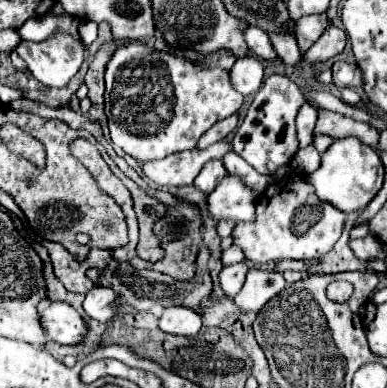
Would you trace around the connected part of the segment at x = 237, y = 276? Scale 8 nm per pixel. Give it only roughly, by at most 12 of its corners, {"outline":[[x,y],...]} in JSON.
{"outline":[[247,261],[223,267],[223,291],[235,297],[243,287]]}

